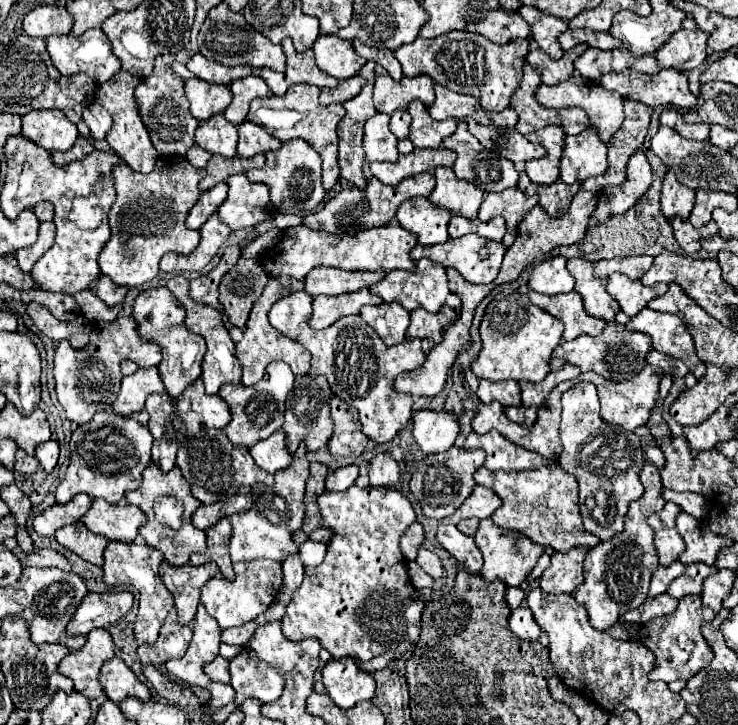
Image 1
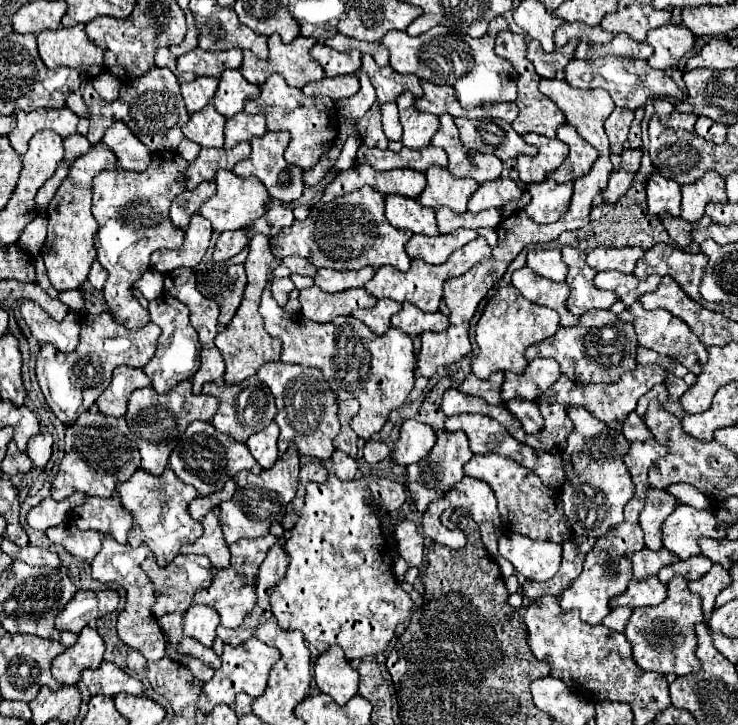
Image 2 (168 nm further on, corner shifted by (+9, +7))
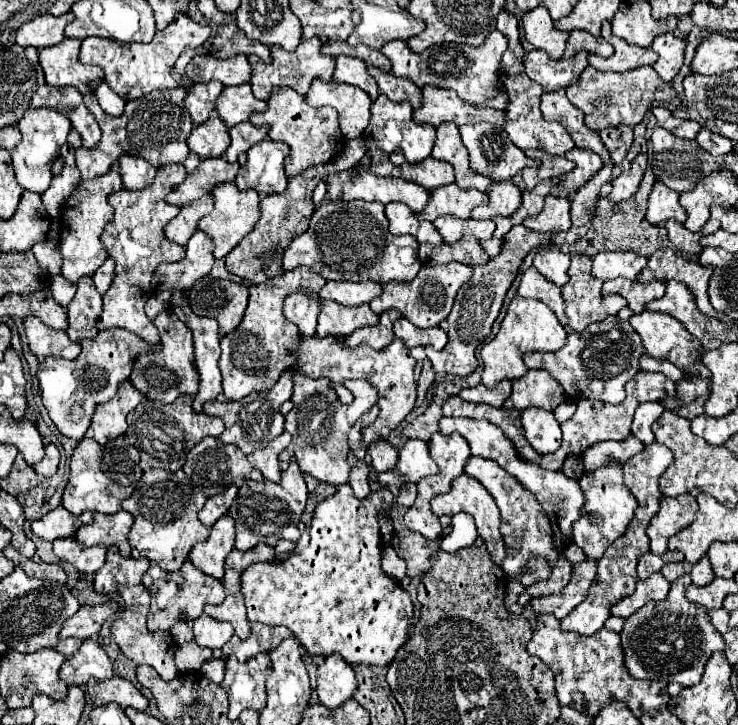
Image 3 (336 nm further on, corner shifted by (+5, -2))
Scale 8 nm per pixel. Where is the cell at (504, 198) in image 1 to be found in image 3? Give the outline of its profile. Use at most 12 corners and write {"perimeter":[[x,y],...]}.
{"perimeter":[[513,181],[493,183],[489,203],[475,207],[473,219],[511,215],[521,191]]}

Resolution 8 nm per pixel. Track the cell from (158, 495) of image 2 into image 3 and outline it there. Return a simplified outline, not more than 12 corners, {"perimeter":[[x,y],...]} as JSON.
{"perimeter":[[145,469],[123,509],[133,557],[179,571],[209,537],[183,469]]}

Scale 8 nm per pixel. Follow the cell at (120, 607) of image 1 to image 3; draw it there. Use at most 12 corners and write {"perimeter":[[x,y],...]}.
{"perimeter":[[117,601],[83,605],[63,623],[61,639],[95,639]]}

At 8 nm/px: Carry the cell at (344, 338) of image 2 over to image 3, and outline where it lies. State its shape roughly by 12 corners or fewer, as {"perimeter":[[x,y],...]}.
{"perimeter":[[301,337],[297,371],[335,383],[365,379],[381,413],[369,445],[411,413],[415,359],[403,341],[347,349],[337,337]]}

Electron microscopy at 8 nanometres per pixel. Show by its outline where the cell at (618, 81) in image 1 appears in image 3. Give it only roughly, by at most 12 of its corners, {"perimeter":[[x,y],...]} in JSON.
{"perimeter":[[587,67],[567,89],[593,131],[679,107],[653,67]]}

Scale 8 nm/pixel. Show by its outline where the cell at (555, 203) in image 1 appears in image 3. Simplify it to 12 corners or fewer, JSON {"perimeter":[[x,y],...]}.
{"perimeter":[[545,197],[543,211],[523,223],[531,231],[567,231],[569,201]]}

